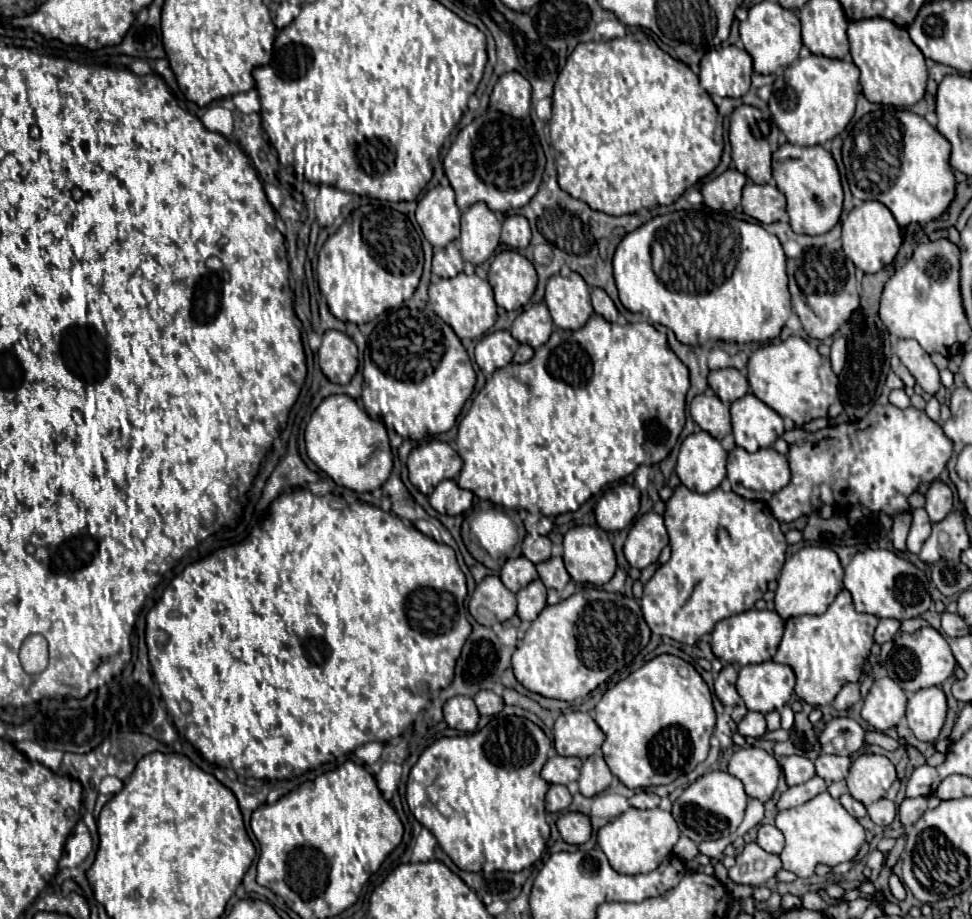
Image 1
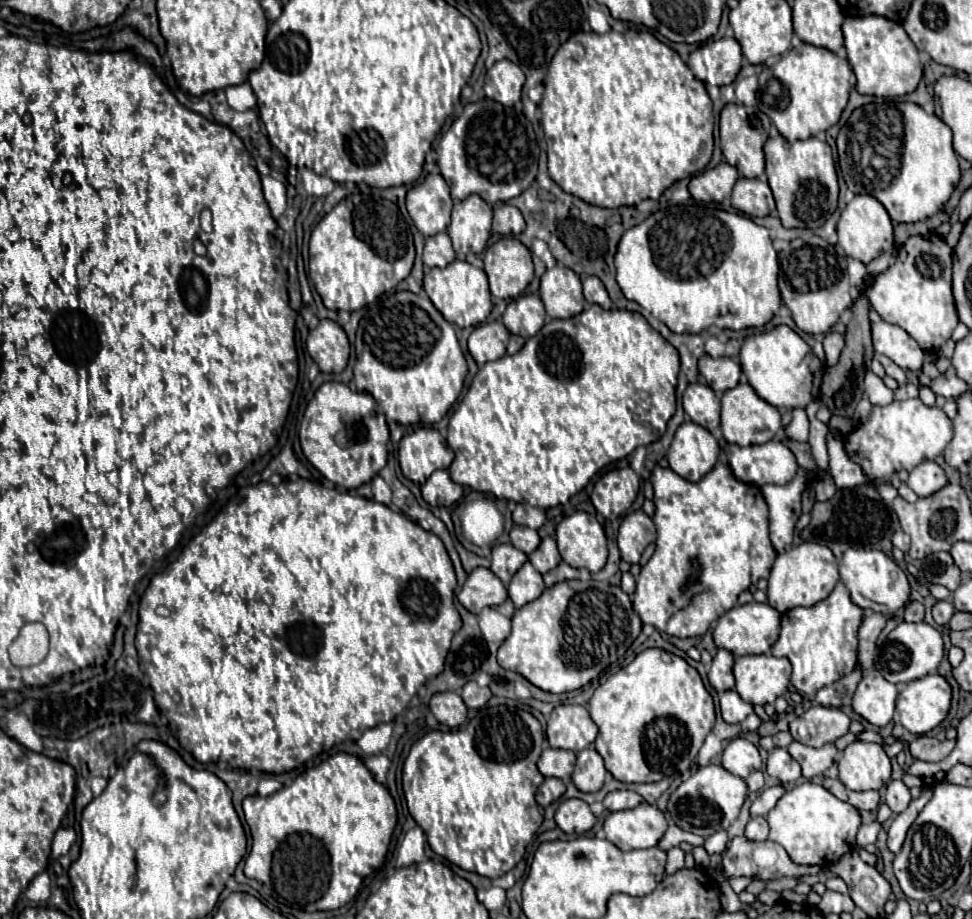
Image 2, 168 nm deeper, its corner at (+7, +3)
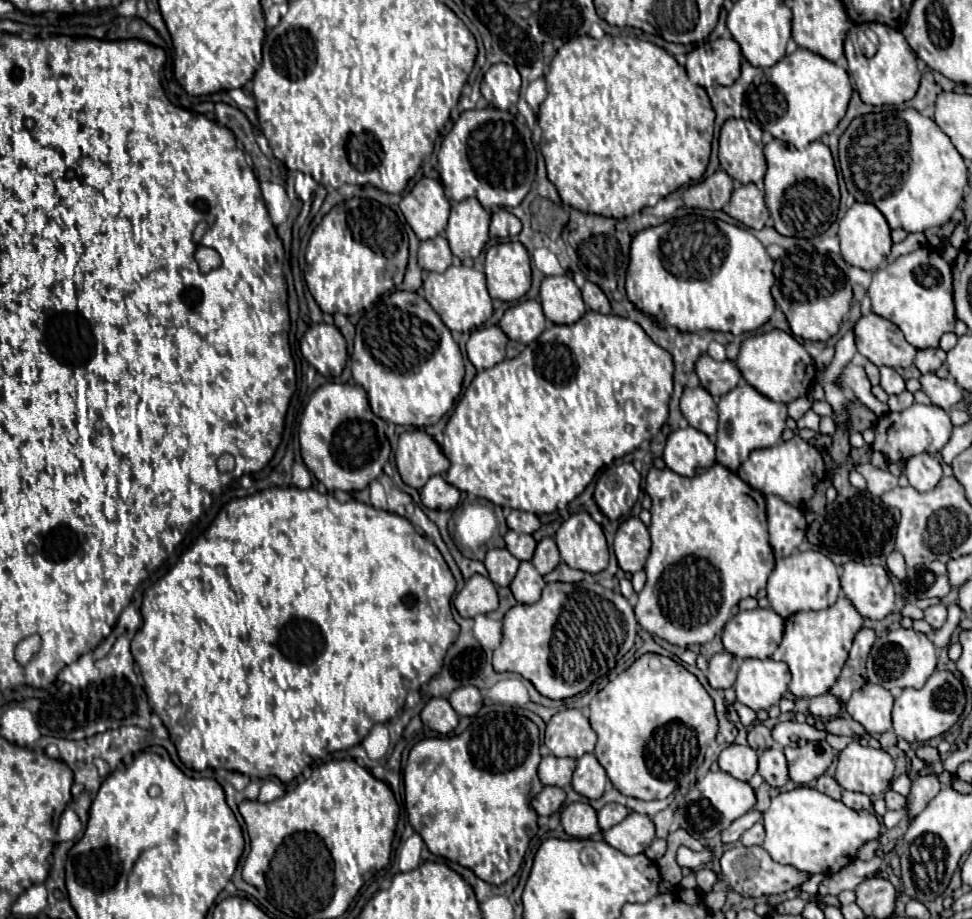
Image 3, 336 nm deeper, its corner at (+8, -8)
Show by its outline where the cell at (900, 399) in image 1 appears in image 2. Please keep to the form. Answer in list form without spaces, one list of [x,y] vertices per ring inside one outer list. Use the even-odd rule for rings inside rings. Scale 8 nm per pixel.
[[[872,371],[866,373],[864,387],[866,387],[866,395],[868,395],[868,399],[870,399],[872,405],[888,405],[888,403],[894,401],[894,393]]]

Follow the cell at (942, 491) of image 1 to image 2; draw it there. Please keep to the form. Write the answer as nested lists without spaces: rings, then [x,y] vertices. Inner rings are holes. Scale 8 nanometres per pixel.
[[[922,461],[910,471],[908,485],[918,497],[928,497],[948,483],[942,467],[936,461]]]

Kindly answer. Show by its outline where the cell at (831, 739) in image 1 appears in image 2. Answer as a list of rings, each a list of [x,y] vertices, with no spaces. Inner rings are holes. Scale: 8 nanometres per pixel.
[[[810,707],[800,717],[794,717],[788,725],[790,735],[810,747],[822,747],[824,743],[834,743],[838,737],[848,733],[850,717],[840,709],[832,707]]]

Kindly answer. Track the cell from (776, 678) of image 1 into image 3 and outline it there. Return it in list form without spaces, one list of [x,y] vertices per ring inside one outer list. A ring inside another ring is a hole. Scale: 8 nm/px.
[[[743,660],[735,680],[737,700],[751,710],[769,710],[779,704],[787,686],[791,682],[791,672],[787,664],[767,660]]]

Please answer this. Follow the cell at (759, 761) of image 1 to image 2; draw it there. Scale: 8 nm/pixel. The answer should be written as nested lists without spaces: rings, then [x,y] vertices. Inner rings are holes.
[[[744,737],[732,739],[722,753],[722,767],[742,779],[746,779],[752,771],[760,769],[760,765],[762,765],[762,759],[760,759],[758,747]]]

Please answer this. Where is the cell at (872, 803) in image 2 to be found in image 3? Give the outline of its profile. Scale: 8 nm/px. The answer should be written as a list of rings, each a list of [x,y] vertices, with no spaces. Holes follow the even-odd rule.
[[[843,790],[843,798],[841,798],[841,802],[843,802],[845,806],[849,806],[851,810],[857,810],[857,812],[861,812],[861,810],[871,810],[871,798],[869,798],[867,794],[859,794],[859,792],[847,792],[847,790]]]

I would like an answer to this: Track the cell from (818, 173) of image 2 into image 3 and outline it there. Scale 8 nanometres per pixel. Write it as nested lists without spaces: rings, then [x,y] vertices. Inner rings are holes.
[[[771,140],[765,146],[765,158],[767,158],[765,204],[771,212],[773,228],[781,236],[797,236],[797,238],[813,238],[817,234],[823,234],[837,220],[837,208],[839,208],[839,184],[831,150],[823,142],[811,142],[805,150],[797,150],[785,144],[783,140]]]

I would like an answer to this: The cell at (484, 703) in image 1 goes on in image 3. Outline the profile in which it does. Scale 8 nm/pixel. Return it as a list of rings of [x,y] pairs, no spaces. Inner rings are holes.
[[[457,688],[451,696],[451,706],[455,708],[455,712],[459,712],[459,716],[475,716],[481,706],[483,706],[483,696],[477,688]]]

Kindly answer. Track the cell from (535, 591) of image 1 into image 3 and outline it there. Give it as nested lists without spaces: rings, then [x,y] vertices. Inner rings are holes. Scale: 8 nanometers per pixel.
[[[521,562],[519,570],[517,570],[517,576],[513,578],[511,582],[511,592],[515,596],[515,600],[519,604],[535,604],[541,596],[541,590],[543,590],[545,582],[543,578],[535,572],[533,564],[531,562]]]

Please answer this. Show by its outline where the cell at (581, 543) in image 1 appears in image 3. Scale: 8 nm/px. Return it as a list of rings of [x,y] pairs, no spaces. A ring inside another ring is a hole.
[[[573,514],[555,534],[557,548],[569,568],[597,574],[605,570],[609,549],[601,526],[587,514]]]

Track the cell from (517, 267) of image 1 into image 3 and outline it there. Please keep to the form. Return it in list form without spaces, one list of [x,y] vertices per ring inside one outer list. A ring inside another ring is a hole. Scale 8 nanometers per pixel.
[[[495,244],[485,254],[487,288],[493,300],[517,302],[531,288],[531,260],[523,244]]]

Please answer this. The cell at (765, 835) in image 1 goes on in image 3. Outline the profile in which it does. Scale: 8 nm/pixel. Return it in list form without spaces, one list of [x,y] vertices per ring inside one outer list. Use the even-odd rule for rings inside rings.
[[[757,822],[753,828],[749,828],[743,836],[741,836],[741,844],[743,846],[761,846],[765,840],[765,830],[763,824]]]

